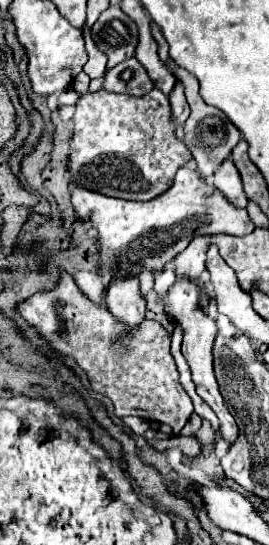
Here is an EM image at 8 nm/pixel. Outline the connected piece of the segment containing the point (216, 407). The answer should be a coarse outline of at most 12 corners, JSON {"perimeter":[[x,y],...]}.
{"perimeter":[[176,280],[168,312],[184,328],[182,354],[196,394],[216,412],[226,446],[238,438],[216,378],[216,324],[202,288]]}

